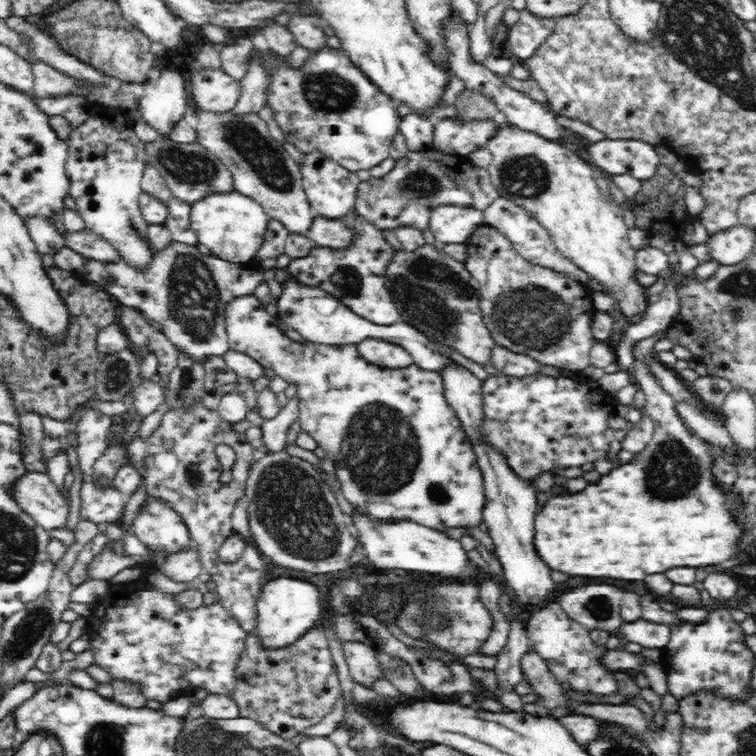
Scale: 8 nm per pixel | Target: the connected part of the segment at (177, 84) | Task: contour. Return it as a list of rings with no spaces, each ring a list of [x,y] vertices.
[[[158,68],[158,76],[143,82],[138,108],[146,122],[162,135],[180,120],[188,104],[186,78],[178,68]]]

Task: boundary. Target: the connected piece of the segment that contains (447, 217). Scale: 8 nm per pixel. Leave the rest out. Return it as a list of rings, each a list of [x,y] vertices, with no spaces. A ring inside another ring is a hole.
[[[446,203],[445,205],[435,206],[431,210],[429,229],[436,237],[438,245],[446,244],[446,242],[465,244],[472,231],[482,224],[485,224],[484,212],[472,203],[467,205],[466,203]]]

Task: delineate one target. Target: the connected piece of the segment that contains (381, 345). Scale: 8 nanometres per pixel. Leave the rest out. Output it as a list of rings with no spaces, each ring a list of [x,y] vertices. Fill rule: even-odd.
[[[366,335],[357,342],[357,347],[366,359],[378,365],[403,367],[413,362],[412,355],[402,345],[386,341],[380,335]]]

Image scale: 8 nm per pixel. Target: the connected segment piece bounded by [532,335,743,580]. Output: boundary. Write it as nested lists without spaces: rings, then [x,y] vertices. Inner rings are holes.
[[[654,335],[648,338],[641,338],[632,343],[629,352],[631,353],[631,365],[629,366],[629,373],[632,376],[633,383],[646,395],[646,407],[648,407],[648,414],[654,419],[654,436],[652,440],[643,448],[639,453],[633,455],[630,461],[627,463],[620,463],[618,466],[610,467],[604,474],[601,474],[595,481],[588,481],[586,486],[578,492],[560,492],[560,494],[548,493],[548,498],[544,504],[537,506],[534,514],[534,524],[532,524],[532,546],[538,554],[538,558],[552,570],[556,572],[564,572],[569,576],[614,576],[614,578],[620,578],[620,580],[642,580],[644,574],[652,574],[652,572],[666,572],[668,568],[672,566],[698,566],[698,564],[714,564],[714,562],[720,562],[728,556],[734,554],[732,550],[732,540],[739,538],[736,536],[738,530],[742,533],[743,527],[738,524],[734,526],[734,521],[730,520],[729,506],[733,503],[733,500],[729,500],[727,496],[723,496],[717,488],[713,486],[713,480],[709,473],[709,456],[707,456],[707,446],[705,446],[704,439],[700,439],[698,435],[694,435],[689,432],[682,421],[676,416],[674,412],[674,398],[665,390],[662,382],[658,381],[658,377],[652,370],[652,364],[654,364],[655,355],[652,350],[654,345]]]

